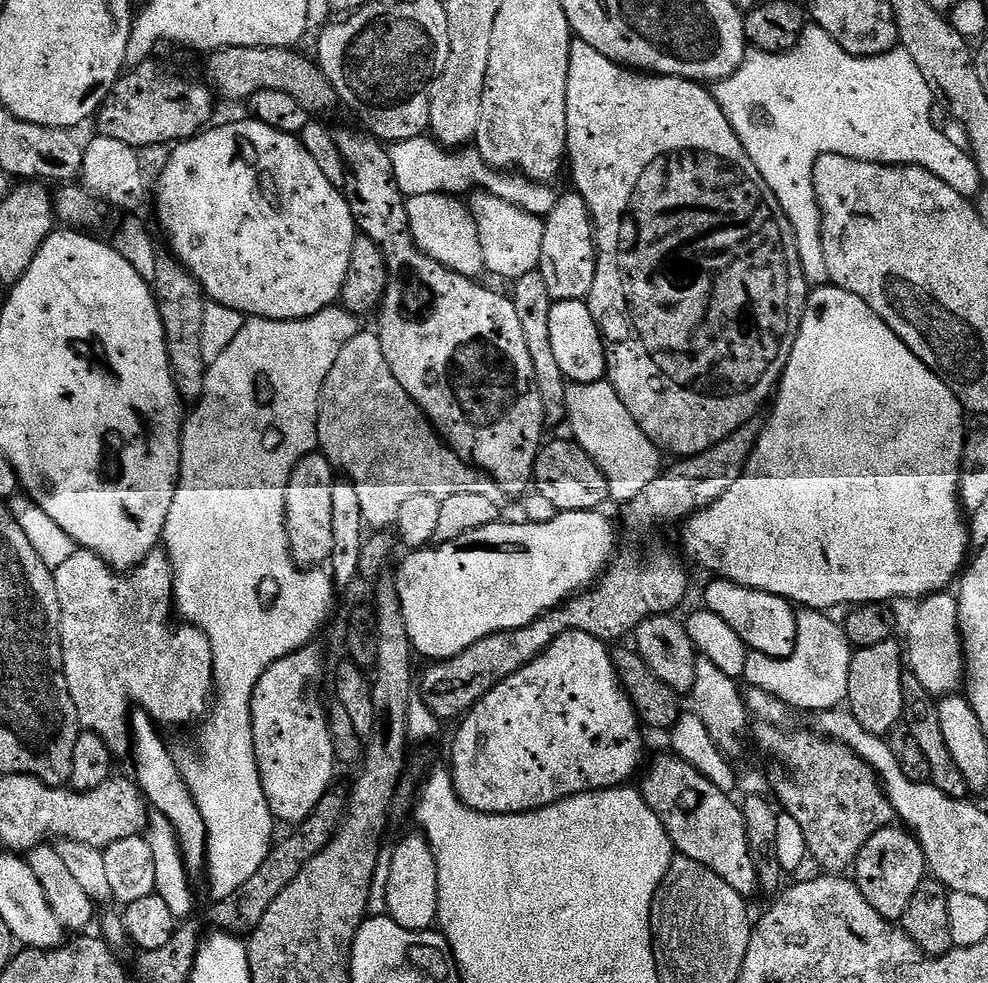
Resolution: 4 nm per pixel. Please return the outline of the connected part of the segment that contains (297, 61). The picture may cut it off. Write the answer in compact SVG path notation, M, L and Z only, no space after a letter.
M221 48L207 57L204 72L207 83L217 97L247 102L258 90L279 90L290 94L309 115L326 114L339 107L339 96L334 86L320 71L319 63L307 60L300 50L290 48Z

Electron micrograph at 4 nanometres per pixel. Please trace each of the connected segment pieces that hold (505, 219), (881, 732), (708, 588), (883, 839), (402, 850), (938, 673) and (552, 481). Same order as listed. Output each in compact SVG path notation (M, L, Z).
M479 190L469 195L468 207L478 230L484 270L488 274L490 272L508 282L515 282L524 274L539 269L542 236L545 234L544 221L541 217L530 215L496 195Z
M895 639L878 642L878 646L858 648L852 653L850 662L850 682L848 683L847 707L854 718L870 734L887 737L888 731L904 718L904 695L902 694L902 674L906 670L902 659L902 648Z
M723 578L709 581L704 588L703 607L718 614L722 622L727 622L749 650L775 660L785 660L794 654L798 638L798 612L791 600L783 600L777 593L747 588Z
M904 826L878 829L866 846L862 846L854 865L854 879L866 902L870 902L882 918L893 922L903 921L906 906L910 906L910 898L926 878L927 872L928 863L920 841Z
M415 834L395 845L386 885L387 915L411 932L429 931L438 920L438 866L427 836Z
M933 593L917 605L919 608L910 622L908 648L906 644L906 656L911 671L934 698L955 695L963 687L966 678L959 601L955 595L949 594Z
M575 439L552 440L541 447L536 456L536 471L534 473L535 491L541 492L549 502L554 502L557 512L595 512L603 509L604 503L609 503L608 483L602 470L590 458L585 448L580 447Z

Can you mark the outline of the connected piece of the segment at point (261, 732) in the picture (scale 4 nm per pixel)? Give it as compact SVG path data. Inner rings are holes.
M310 643L286 658L274 662L258 678L258 686L252 695L252 733L254 750L260 771L262 790L277 821L285 820L292 826L299 826L309 820L318 802L329 795L332 771L338 768L336 751L332 745L332 735L328 729L328 708L320 701L320 683L324 680L324 652Z

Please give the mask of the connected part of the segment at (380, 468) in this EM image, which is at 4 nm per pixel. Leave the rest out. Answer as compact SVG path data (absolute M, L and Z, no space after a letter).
M362 330L350 338L350 342L342 346L342 354L338 354L330 374L326 374L320 395L316 442L333 469L351 480L358 490L362 518L369 529L391 529L398 518L398 510L417 494L431 494L440 501L450 498L450 494L479 494L494 502L494 506L505 507L502 486L498 486L487 472L481 472L460 459L441 439L437 429L432 427L432 421L413 402L410 394L402 390L402 382L394 378L394 370L390 370L390 362L386 362L386 354L382 354L382 342L375 331Z

